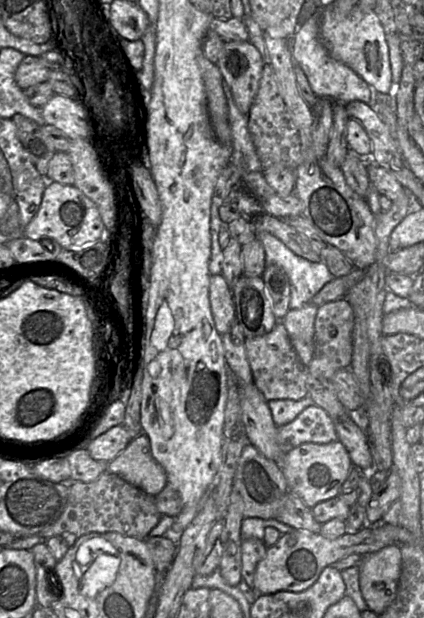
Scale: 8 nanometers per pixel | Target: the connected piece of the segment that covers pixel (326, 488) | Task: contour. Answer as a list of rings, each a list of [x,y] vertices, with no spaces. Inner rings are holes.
[[[339,440],[327,444],[303,443],[285,454],[281,462],[289,491],[311,509],[319,502],[338,497],[352,466],[347,449]]]

